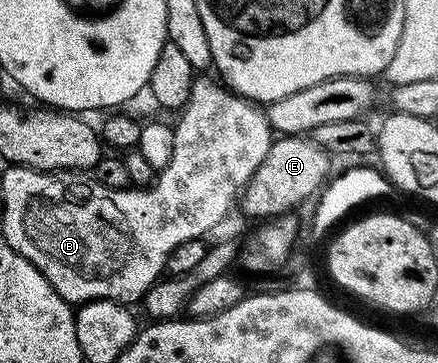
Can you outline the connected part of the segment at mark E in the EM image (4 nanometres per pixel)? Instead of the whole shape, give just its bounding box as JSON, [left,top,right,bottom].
[237,136,332,220]

